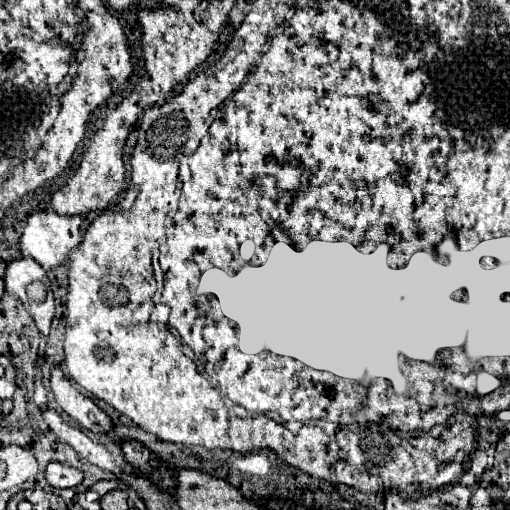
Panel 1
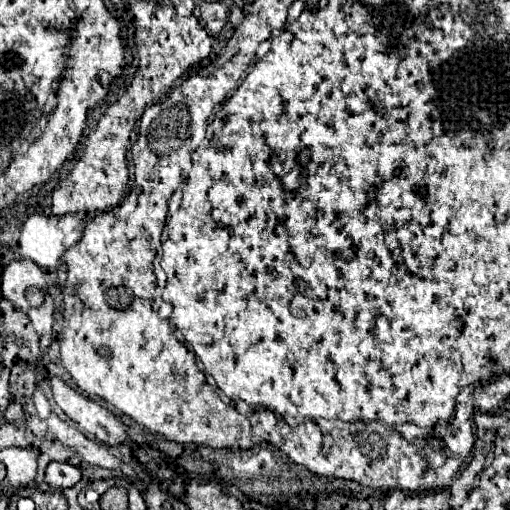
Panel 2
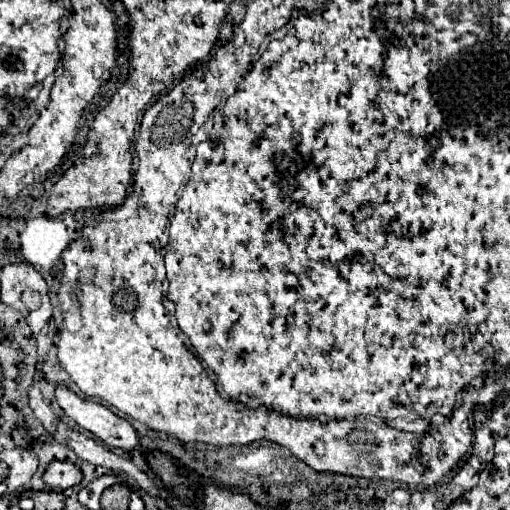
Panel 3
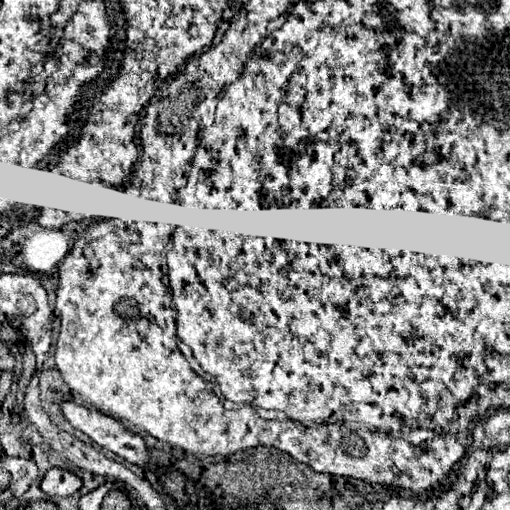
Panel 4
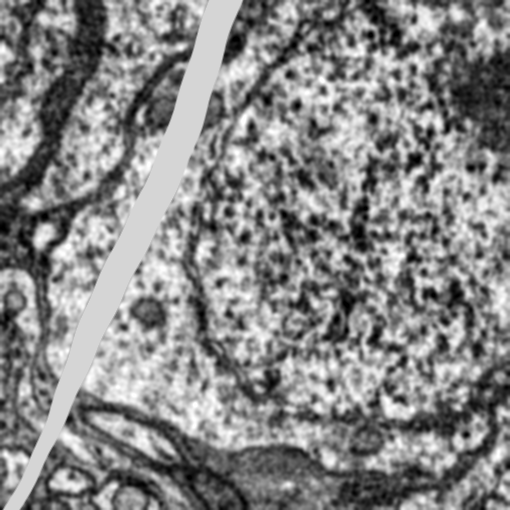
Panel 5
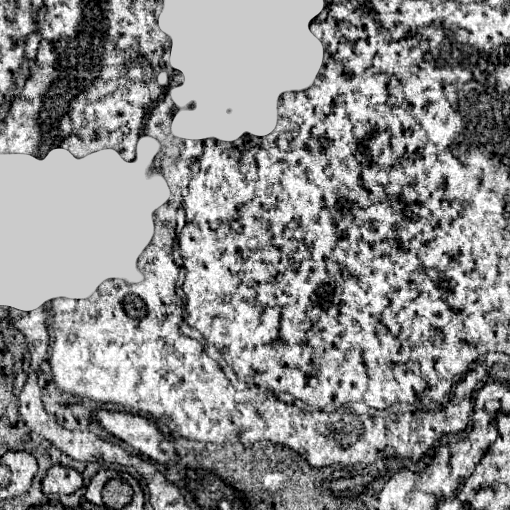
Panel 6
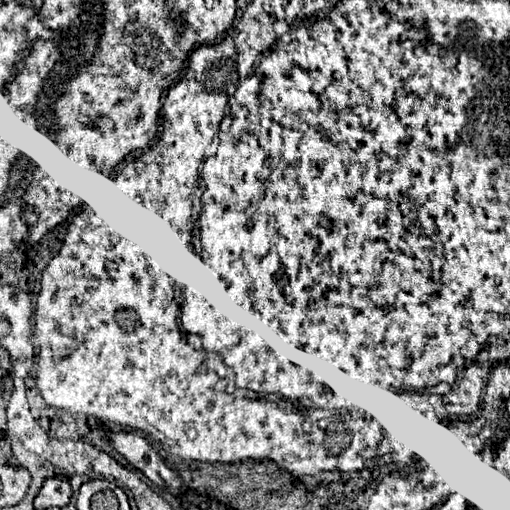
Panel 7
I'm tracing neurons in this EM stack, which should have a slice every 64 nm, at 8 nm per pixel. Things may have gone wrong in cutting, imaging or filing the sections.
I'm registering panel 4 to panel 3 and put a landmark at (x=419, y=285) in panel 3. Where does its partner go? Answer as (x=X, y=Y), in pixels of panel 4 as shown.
(x=416, y=304)

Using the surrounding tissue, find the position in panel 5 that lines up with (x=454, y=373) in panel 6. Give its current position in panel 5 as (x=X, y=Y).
(x=469, y=380)

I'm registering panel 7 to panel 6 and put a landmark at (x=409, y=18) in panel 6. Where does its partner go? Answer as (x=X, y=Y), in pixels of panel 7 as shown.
(x=416, y=10)

